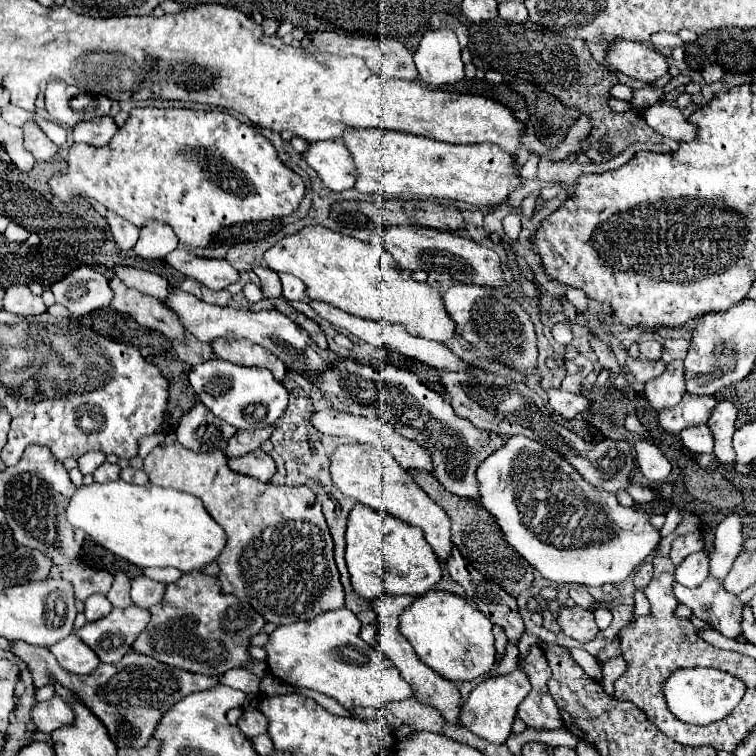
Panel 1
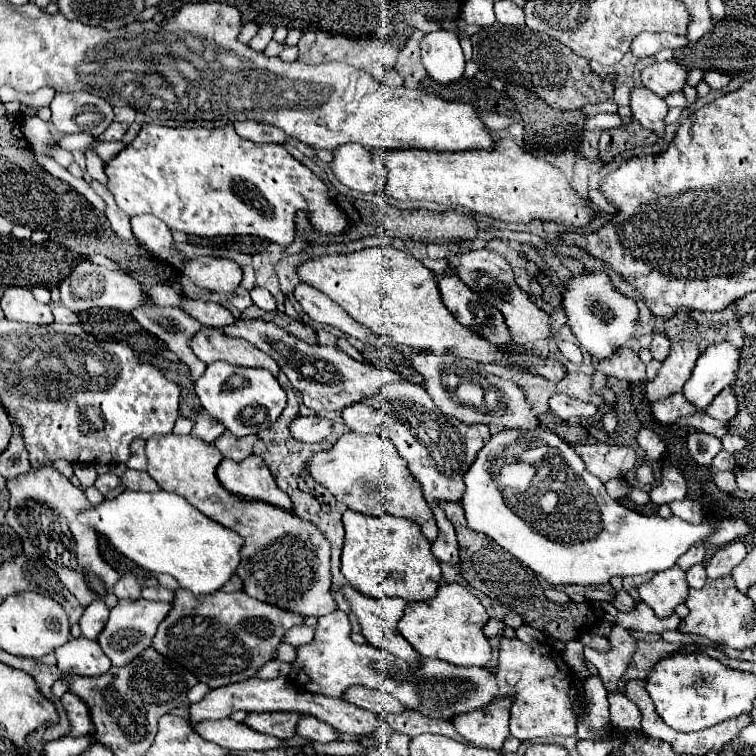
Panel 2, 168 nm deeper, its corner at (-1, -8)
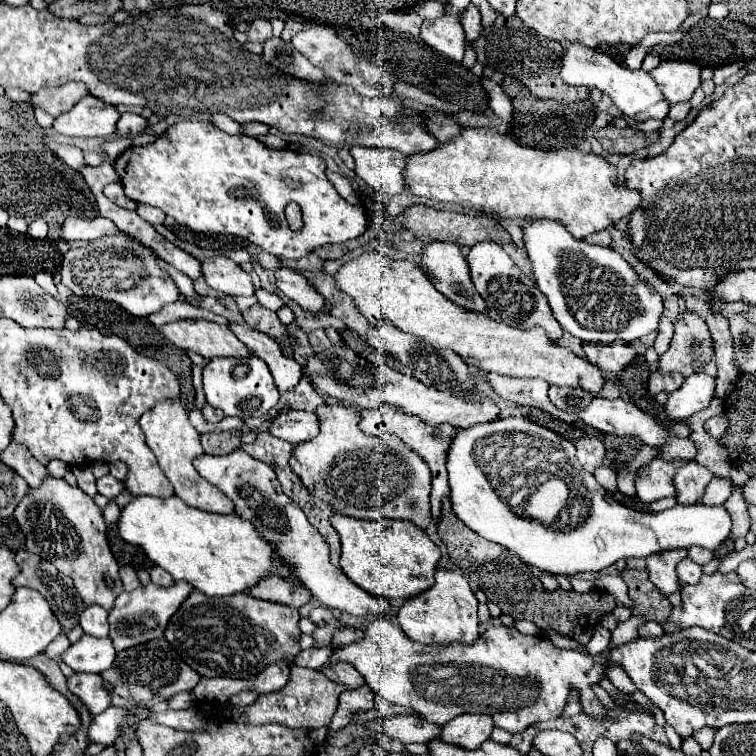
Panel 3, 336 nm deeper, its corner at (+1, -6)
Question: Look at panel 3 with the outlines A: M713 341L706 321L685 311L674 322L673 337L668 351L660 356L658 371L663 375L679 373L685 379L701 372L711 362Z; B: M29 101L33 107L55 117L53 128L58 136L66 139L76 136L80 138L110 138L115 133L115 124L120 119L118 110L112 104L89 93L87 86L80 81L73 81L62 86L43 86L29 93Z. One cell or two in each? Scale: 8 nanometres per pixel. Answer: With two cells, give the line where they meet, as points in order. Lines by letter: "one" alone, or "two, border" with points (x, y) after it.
A: one
B: two, border (88, 94), (71, 106), (54, 116)

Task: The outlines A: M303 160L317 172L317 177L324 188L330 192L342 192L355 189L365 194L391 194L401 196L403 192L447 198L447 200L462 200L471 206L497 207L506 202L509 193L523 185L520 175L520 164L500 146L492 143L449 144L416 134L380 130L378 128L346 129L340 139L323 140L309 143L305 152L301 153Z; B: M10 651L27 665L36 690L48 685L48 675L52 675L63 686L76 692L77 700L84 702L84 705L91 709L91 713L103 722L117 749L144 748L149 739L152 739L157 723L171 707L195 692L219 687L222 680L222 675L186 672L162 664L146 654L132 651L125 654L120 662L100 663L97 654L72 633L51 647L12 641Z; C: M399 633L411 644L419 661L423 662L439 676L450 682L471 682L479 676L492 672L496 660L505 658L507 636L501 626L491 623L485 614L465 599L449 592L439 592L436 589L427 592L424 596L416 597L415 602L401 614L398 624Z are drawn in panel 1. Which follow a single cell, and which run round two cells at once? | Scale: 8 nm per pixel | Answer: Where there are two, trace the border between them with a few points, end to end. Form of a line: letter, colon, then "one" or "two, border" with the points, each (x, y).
A: two, border (339, 140), (349, 152), (355, 168), (354, 188)
B: two, border (48, 647), (57, 663), (69, 673), (91, 673), (100, 663)
C: two, border (493, 624), (491, 633), (496, 659)

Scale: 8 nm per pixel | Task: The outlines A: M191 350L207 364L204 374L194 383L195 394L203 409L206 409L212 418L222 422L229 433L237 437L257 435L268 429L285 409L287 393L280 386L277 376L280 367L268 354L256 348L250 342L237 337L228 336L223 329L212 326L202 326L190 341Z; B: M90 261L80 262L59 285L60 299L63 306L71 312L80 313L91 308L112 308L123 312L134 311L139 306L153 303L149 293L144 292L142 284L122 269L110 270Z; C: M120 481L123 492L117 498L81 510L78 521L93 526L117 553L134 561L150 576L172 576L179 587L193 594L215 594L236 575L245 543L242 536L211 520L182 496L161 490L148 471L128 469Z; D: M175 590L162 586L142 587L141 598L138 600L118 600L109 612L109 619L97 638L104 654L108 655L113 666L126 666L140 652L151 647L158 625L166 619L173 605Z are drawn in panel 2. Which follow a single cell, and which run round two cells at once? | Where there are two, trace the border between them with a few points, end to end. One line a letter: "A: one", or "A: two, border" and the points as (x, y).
A: two, border (207, 364), (212, 361), (222, 360), (235, 365), (264, 367), (275, 377)
B: one
C: two, border (159, 489), (154, 491), (128, 488), (123, 490)
D: two, border (141, 597), (157, 600), (172, 602)

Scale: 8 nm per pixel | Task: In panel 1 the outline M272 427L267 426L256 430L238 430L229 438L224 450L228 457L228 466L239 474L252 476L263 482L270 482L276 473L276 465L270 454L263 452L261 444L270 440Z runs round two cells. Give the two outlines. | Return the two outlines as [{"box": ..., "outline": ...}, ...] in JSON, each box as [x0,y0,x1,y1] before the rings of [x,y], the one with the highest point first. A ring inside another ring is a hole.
[{"box":[224,426,272,457],"outline":[[[267,426],[256,430],[238,430],[229,438],[227,448],[224,450],[226,457],[239,457],[250,454],[261,447],[266,440],[270,440],[272,427]]]},{"box":[228,449,276,482],"outline":[[[259,449],[250,454],[239,457],[228,457],[228,466],[232,471],[239,474],[252,476],[263,482],[270,482],[273,474],[276,473],[276,465],[270,454]]]}]

